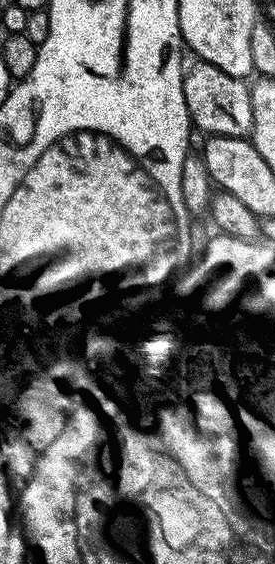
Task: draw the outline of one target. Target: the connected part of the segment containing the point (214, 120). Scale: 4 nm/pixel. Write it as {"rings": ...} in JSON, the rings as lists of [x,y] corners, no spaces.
{"rings":[[[196,60],[195,66],[188,68],[183,75],[185,107],[191,116],[191,124],[208,135],[217,137],[247,137],[253,127],[253,103],[251,102],[251,85],[244,78],[234,77],[207,61]]]}

